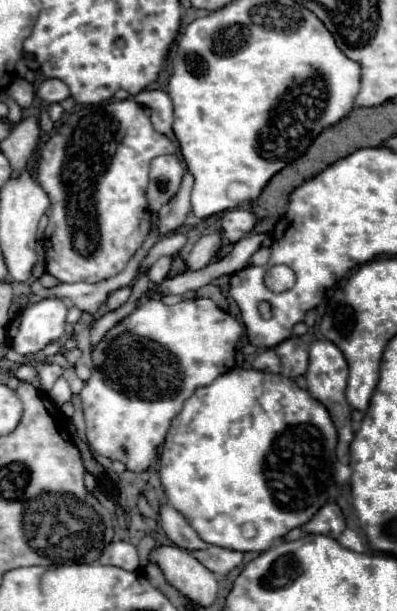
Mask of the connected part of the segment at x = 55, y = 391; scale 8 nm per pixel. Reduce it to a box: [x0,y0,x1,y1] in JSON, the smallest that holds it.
[50,378,72,406]

